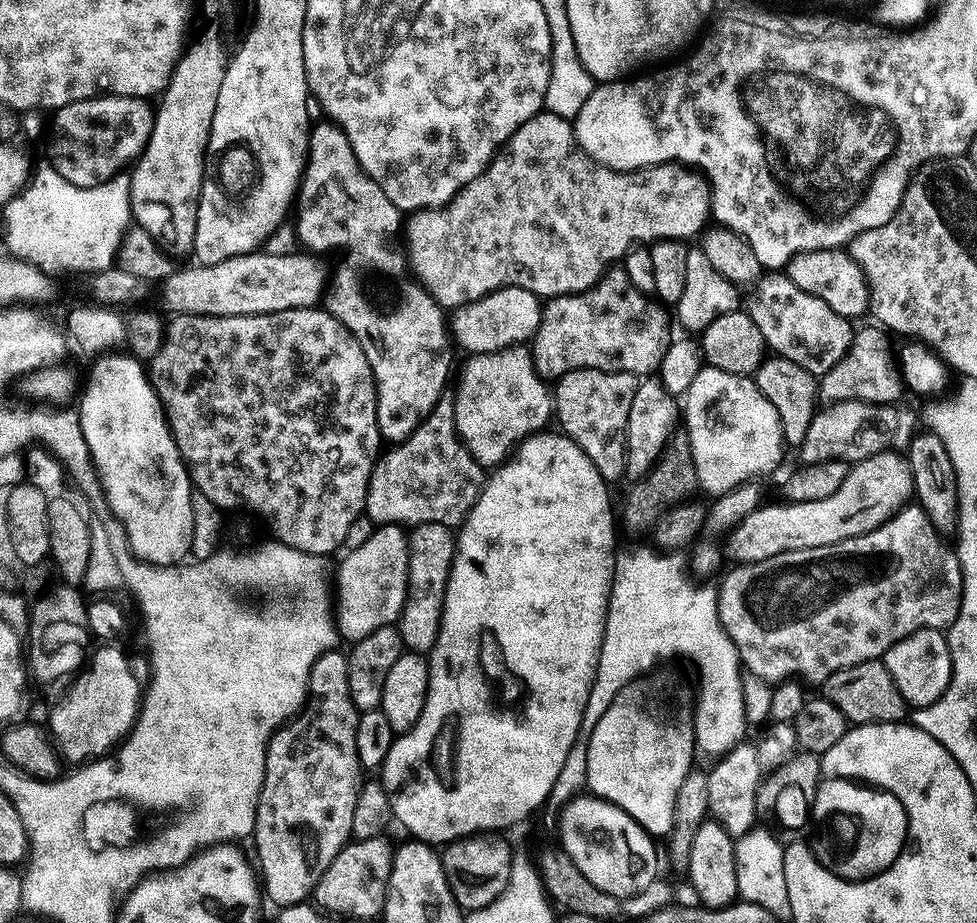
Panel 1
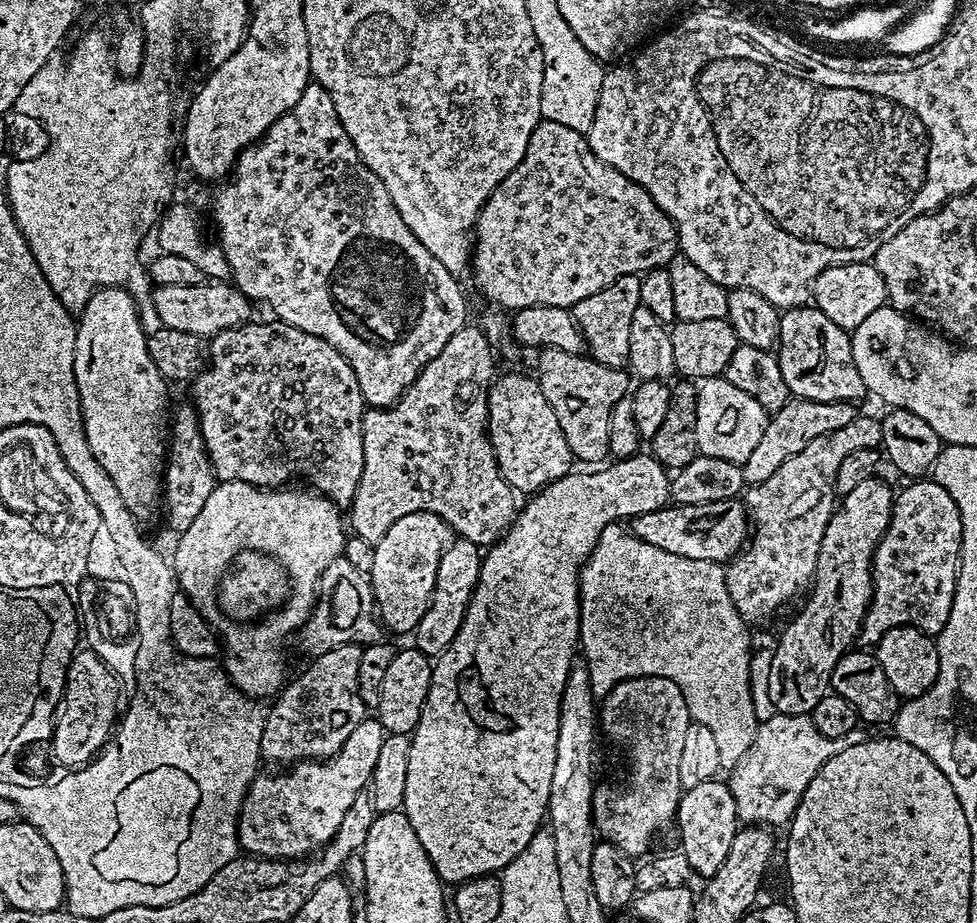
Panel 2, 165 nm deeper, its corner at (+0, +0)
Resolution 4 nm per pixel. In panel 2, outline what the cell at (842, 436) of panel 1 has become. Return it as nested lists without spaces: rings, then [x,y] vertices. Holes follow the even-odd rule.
[[[858,414],[854,422],[830,430],[830,434],[822,434],[822,438],[814,438],[814,442],[798,450],[794,458],[786,458],[766,482],[753,484],[743,493],[754,531],[747,547],[727,561],[724,581],[732,607],[745,621],[774,615],[782,604],[809,585],[819,562],[827,524],[838,504],[836,471],[839,464],[854,454],[854,450],[879,449],[881,445],[880,420]]]

